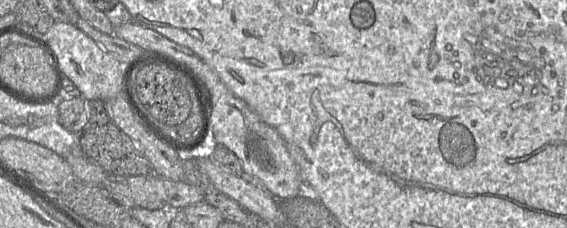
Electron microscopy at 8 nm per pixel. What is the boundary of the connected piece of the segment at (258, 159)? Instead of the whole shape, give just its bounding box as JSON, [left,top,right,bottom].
[113,22,304,199]

